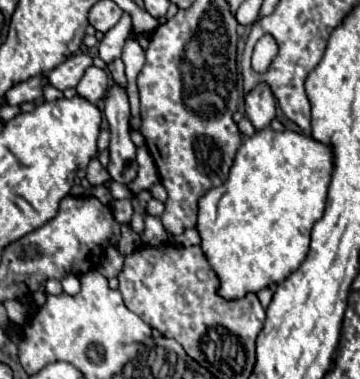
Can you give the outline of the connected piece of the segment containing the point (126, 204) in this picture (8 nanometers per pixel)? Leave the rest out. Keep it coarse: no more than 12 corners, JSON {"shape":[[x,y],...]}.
{"shape":[[115,201],[111,205],[119,223],[129,225],[133,207],[131,201]]}

